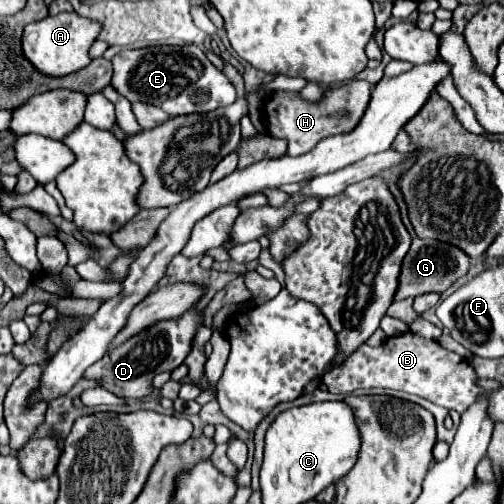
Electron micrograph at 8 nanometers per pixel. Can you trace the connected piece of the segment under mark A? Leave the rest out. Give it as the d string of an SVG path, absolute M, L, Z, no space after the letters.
M75 12L47 16L43 20L37 20L25 26L25 32L21 38L23 56L27 56L27 60L35 66L35 70L43 72L45 76L59 78L59 76L73 74L91 62L87 52L89 52L89 46L95 42L99 30L101 30L99 22L87 20Z

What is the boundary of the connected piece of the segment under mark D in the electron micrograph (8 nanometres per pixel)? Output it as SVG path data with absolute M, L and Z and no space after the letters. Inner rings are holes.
M189 312L177 320L163 320L159 324L153 324L151 328L139 332L119 348L111 350L111 354L103 356L97 364L87 368L83 378L99 380L109 392L117 396L125 398L147 396L151 390L151 378L155 374L175 370L179 364L183 364L185 356L191 350L191 340L199 324L201 324L201 312Z

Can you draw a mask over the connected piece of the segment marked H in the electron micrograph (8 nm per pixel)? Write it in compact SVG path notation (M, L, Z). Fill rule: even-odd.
M349 80L337 88L325 90L323 98L317 102L303 100L299 92L275 92L273 98L265 100L265 132L273 138L287 140L287 154L299 156L309 152L319 140L333 134L347 134L359 124L367 104L371 100L371 84L365 80ZM285 96L285 98L283 98ZM285 100L285 102L283 102Z

